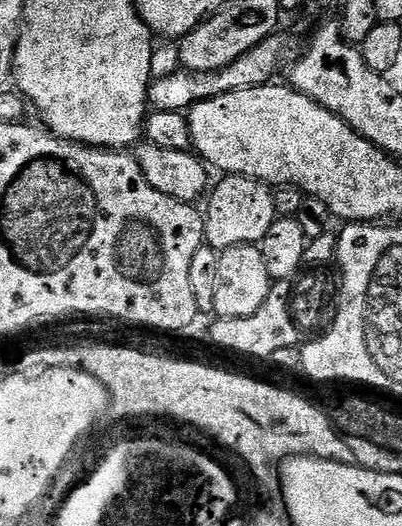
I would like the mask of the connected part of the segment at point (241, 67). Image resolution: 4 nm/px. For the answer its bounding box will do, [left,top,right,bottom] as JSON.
[148,31,304,112]

